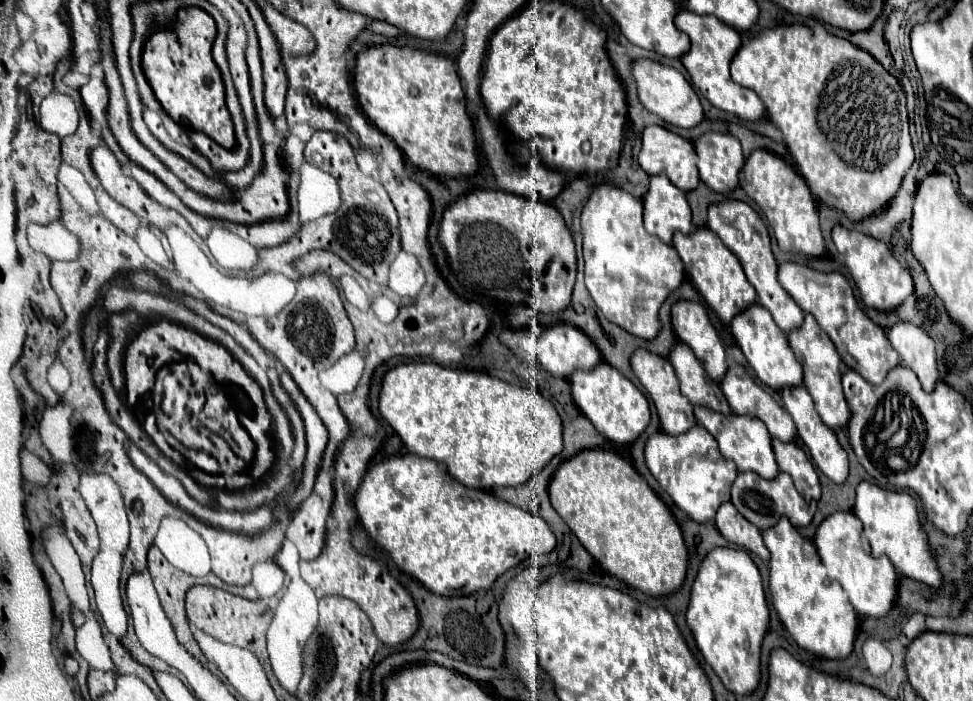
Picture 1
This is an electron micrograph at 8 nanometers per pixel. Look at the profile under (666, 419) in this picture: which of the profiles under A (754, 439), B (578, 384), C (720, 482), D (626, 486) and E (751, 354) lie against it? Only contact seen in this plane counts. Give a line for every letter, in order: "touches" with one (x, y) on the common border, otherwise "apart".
A: touches (694, 415)
B: touches (643, 390)
C: touches (676, 434)
D: apart
E: apart

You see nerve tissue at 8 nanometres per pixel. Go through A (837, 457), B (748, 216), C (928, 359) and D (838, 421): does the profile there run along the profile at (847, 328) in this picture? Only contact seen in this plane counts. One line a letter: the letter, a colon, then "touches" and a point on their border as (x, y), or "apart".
A: apart
B: touches (787, 292)
C: touches (893, 347)
D: touches (829, 338)

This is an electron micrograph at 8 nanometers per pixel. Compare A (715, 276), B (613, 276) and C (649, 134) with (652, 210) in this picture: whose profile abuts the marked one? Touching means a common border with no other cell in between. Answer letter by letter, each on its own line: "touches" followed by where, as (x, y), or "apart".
A: touches (681, 232)
B: touches (647, 230)
C: touches (670, 181)

